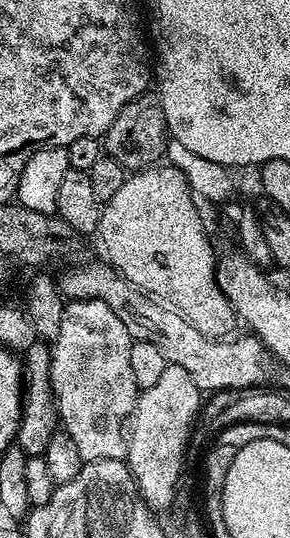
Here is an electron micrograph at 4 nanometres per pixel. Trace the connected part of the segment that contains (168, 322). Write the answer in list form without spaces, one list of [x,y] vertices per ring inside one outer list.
[[[78,262],[68,269],[62,270],[59,276],[60,291],[66,300],[98,299],[123,321],[123,329],[134,341],[147,341],[147,345],[155,345],[159,353],[163,353],[166,364],[174,363],[185,370],[191,381],[202,393],[226,389],[244,389],[255,387],[266,382],[265,358],[267,352],[256,337],[249,339],[208,339],[195,325],[191,325],[179,313],[175,313],[164,303],[158,303],[151,295],[146,295],[135,285],[131,285],[108,262]]]

